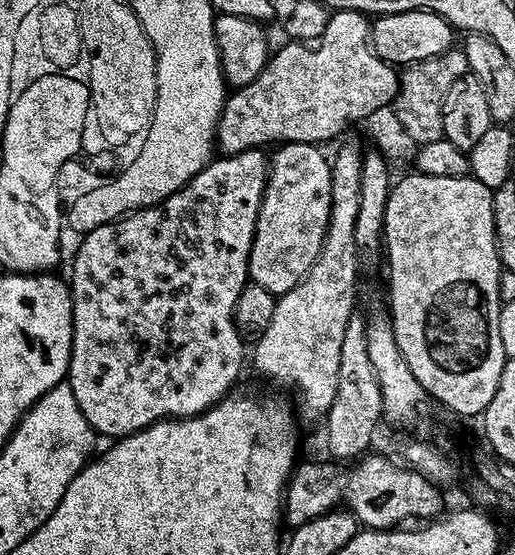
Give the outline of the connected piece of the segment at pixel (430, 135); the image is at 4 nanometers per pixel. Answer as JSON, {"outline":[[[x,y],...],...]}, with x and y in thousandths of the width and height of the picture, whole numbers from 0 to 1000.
{"outline":[[[878,86],[854,101],[839,101],[831,108],[794,114],[779,128],[773,144],[773,171],[761,193],[779,223],[792,234],[794,245],[812,263],[839,259],[858,249],[862,238],[862,180],[870,162],[885,144],[907,139],[909,108],[893,86]]]}

